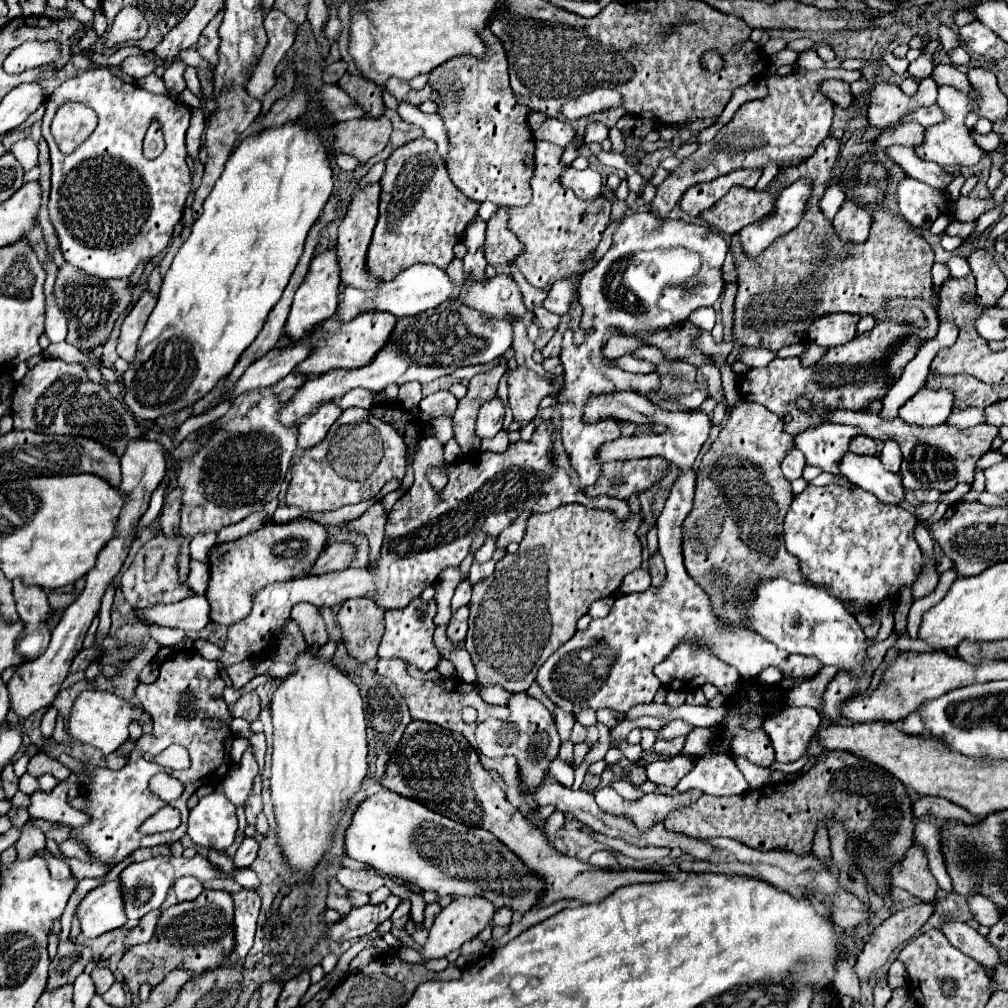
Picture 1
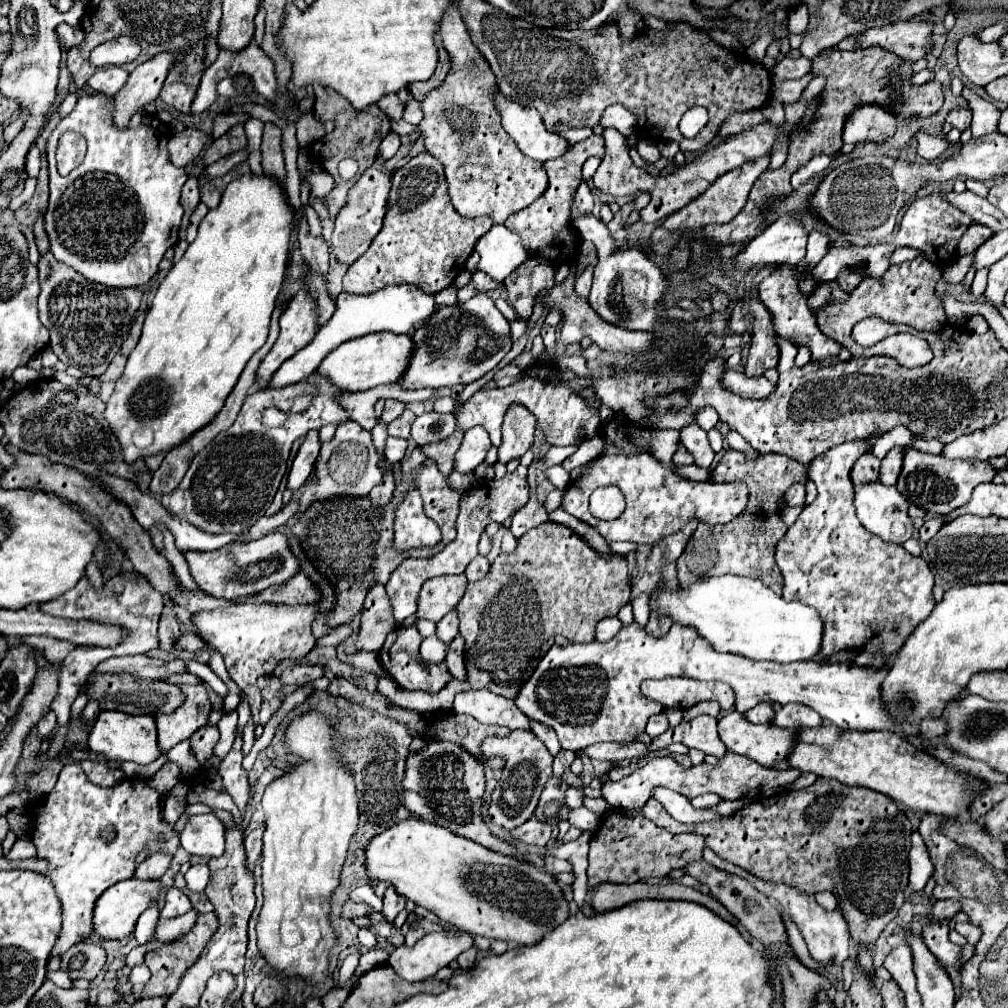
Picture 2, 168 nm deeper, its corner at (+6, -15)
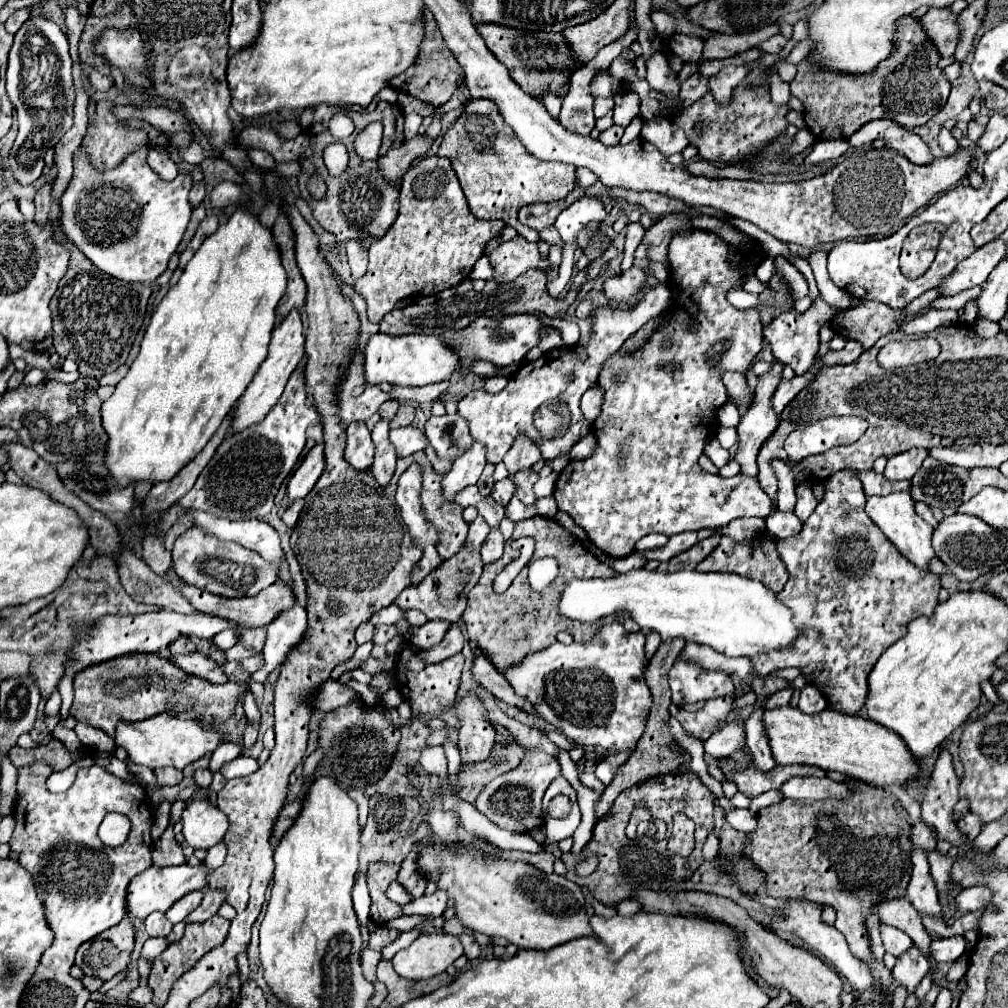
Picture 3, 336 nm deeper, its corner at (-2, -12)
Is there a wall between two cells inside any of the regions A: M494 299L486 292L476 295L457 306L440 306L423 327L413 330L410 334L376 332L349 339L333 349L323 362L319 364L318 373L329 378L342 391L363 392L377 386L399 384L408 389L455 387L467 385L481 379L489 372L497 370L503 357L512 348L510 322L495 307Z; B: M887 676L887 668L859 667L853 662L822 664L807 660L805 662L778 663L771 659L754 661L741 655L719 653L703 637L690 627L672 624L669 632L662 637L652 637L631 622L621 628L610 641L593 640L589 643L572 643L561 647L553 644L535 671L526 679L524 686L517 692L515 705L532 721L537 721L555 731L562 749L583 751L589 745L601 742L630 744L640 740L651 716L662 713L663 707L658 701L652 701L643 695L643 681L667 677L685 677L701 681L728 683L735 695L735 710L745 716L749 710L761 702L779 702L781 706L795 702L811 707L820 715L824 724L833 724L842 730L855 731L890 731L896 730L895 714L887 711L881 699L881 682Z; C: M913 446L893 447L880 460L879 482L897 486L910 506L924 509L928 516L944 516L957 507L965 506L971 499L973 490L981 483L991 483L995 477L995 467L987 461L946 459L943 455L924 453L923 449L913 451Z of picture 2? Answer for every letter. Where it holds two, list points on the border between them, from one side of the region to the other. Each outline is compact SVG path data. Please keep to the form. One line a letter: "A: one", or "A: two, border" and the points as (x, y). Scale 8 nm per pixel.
A: two, border (413, 333), (413, 352), (408, 366), (397, 381), (398, 383)
B: one
C: two, border (907, 447), (903, 456), (902, 472), (897, 477), (896, 485)

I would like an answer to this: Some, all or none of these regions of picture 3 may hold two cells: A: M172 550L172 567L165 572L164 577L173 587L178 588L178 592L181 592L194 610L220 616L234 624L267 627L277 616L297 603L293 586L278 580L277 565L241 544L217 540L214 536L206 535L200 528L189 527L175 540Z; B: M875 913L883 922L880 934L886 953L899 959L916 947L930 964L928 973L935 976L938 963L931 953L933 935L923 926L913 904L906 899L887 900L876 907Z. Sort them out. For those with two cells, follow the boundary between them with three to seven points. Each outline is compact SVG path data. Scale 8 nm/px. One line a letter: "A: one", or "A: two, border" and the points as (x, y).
A: two, border (172, 566), (174, 571), (186, 583), (191, 583), (224, 597), (253, 595), (277, 578)
B: two, border (883, 923), (900, 929), (912, 941), (914, 946)

